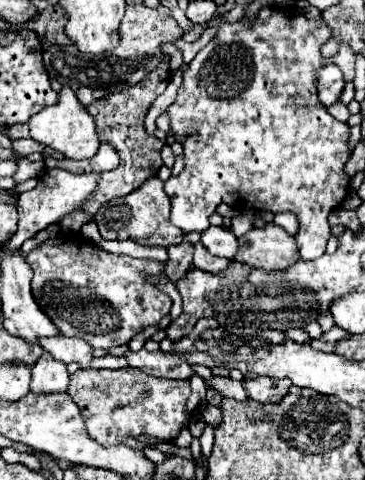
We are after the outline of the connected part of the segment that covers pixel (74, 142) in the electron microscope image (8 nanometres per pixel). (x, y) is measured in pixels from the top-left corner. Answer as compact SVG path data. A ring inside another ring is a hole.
M62 87L62 91L58 93L58 103L42 109L38 115L32 115L28 125L30 125L30 137L34 141L52 147L54 151L60 151L68 159L90 159L100 145L92 115L86 111L86 107L82 107L82 103L78 103L70 87Z

